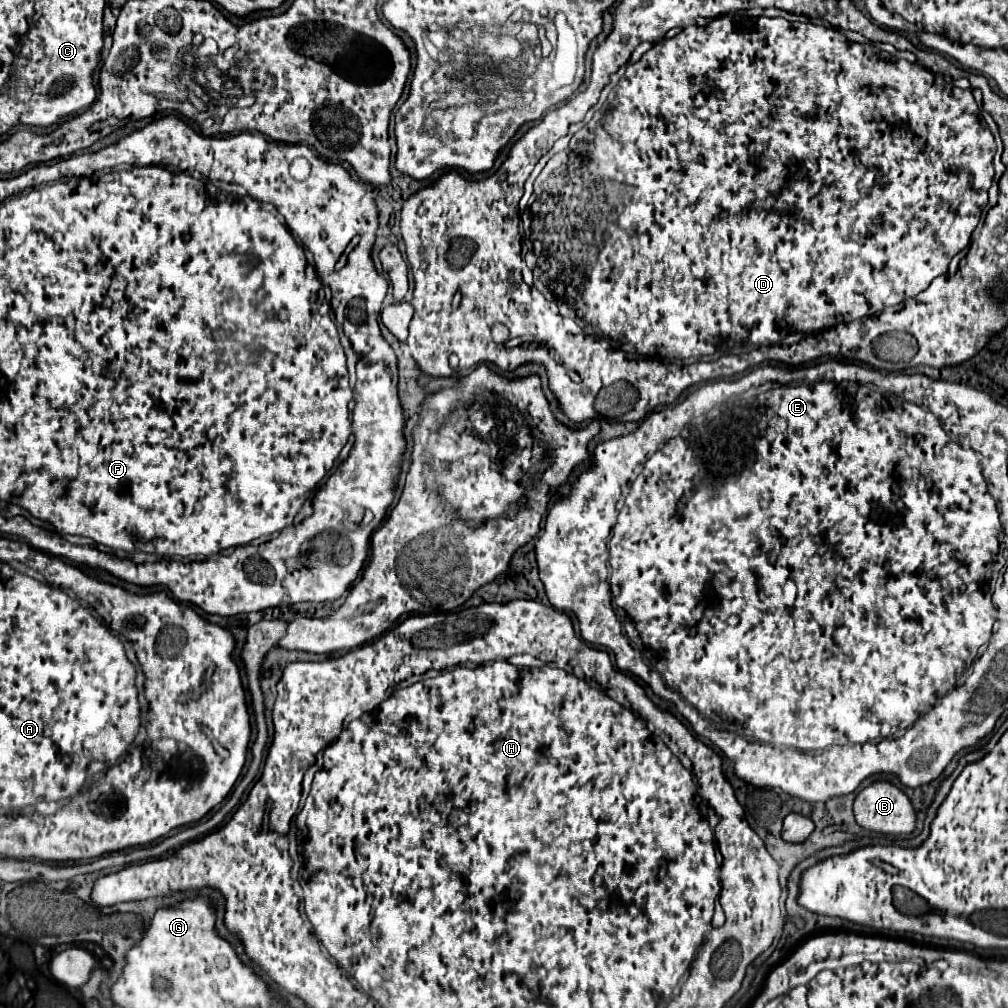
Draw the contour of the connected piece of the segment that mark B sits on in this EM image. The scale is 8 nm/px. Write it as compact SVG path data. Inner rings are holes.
M876 781L858 793L854 817L862 829L884 835L904 835L916 827L916 813L910 799L888 781Z

